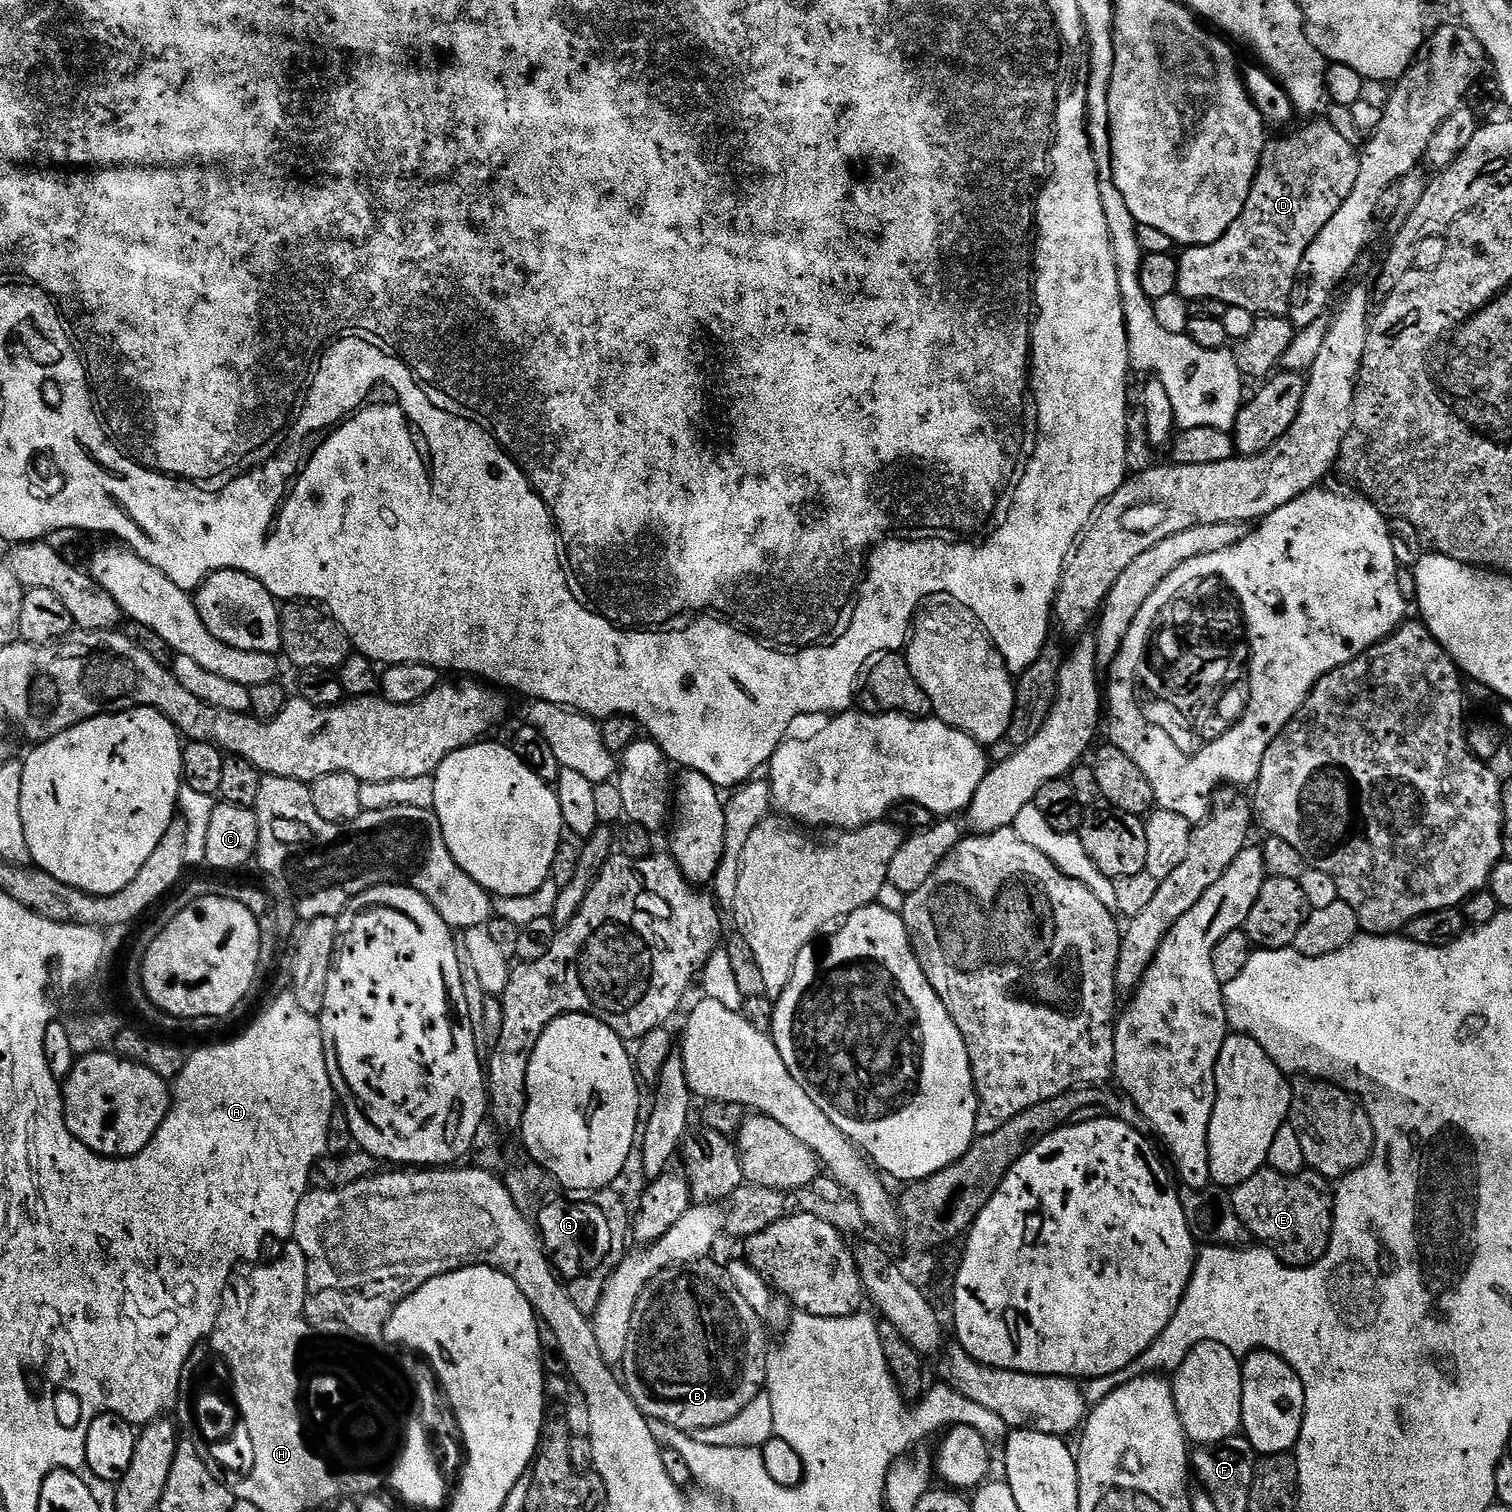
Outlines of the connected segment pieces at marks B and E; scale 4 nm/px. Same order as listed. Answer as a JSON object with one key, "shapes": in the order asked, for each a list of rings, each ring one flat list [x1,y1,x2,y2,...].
{"shapes":[[[705,1258,696,1260,693,1264,683,1264,677,1268,668,1268,662,1274,658,1274,645,1288,634,1306,632,1315,632,1344,634,1345,634,1356,636,1352,636,1364,640,1367,640,1376,644,1379,644,1384,656,1396,661,1396,661,1402,652,1402,645,1405,644,1412,649,1419,662,1421,664,1424,672,1425,676,1429,682,1429,689,1434,695,1433,698,1429,709,1429,710,1426,720,1426,724,1422,742,1414,754,1398,765,1391,768,1382,768,1358,770,1347,768,1348,768,1332,765,1321,754,1310,750,1310,750,1305,742,1299,742,1294,738,1294,738,1289,734,1282,730,1282,727,1267,722,1263,715,1264,715,1259]],[[1263,1167,1246,1182,1231,1189,1232,1205,1236,1217,1247,1226,1249,1233,1256,1236,1261,1245,1271,1255,1277,1256,1281,1265,1290,1268,1307,1268,1309,1264,1318,1263,1328,1253,1328,1244,1332,1240,1332,1217,1336,1210,1334,1188,1328,1177,1305,1170,1296,1176,1278,1174,1273,1168]]]}

